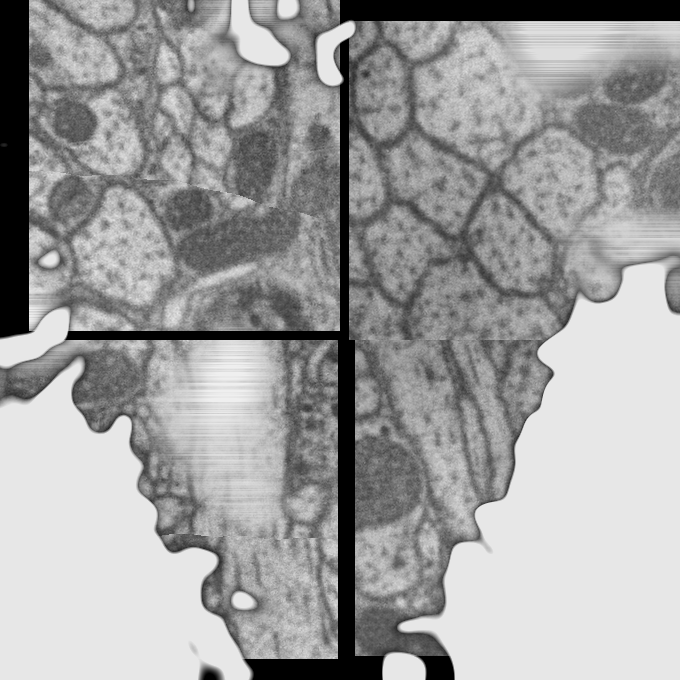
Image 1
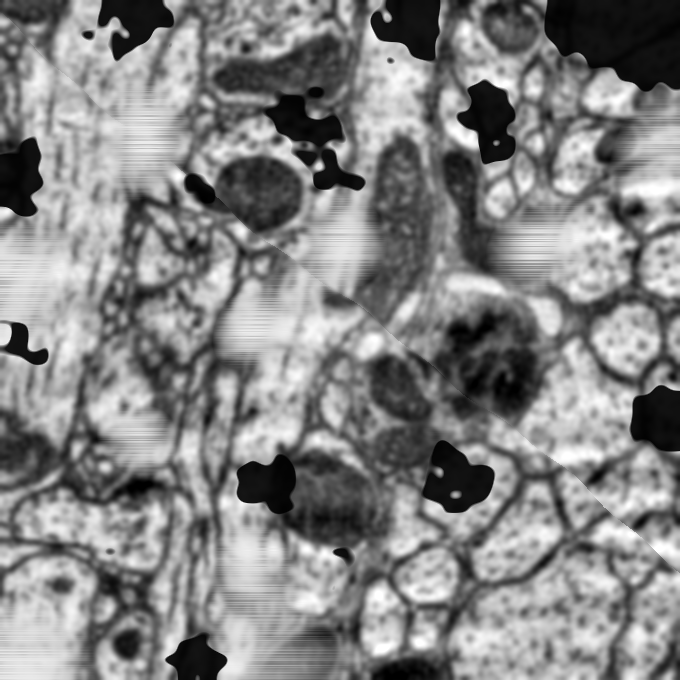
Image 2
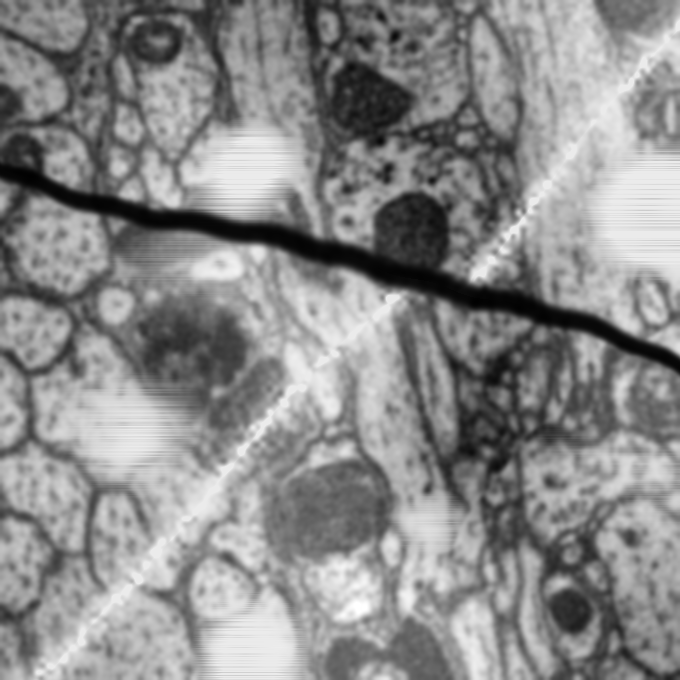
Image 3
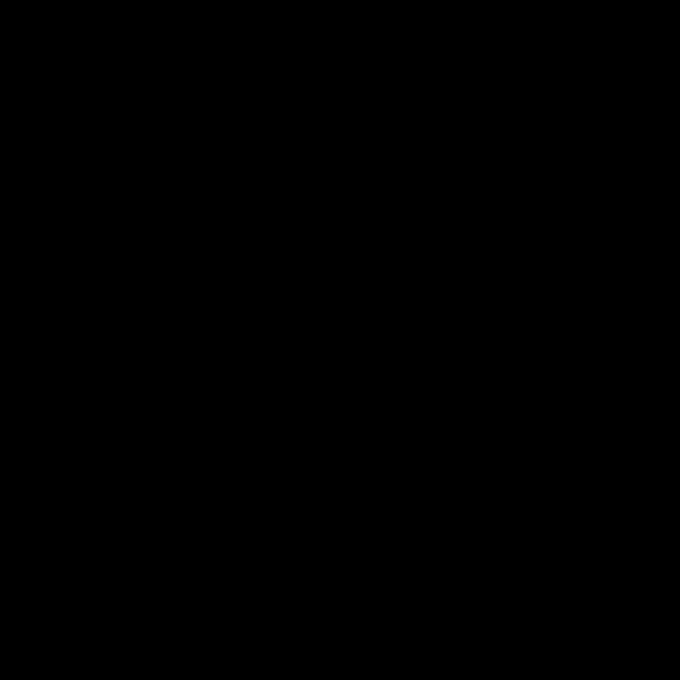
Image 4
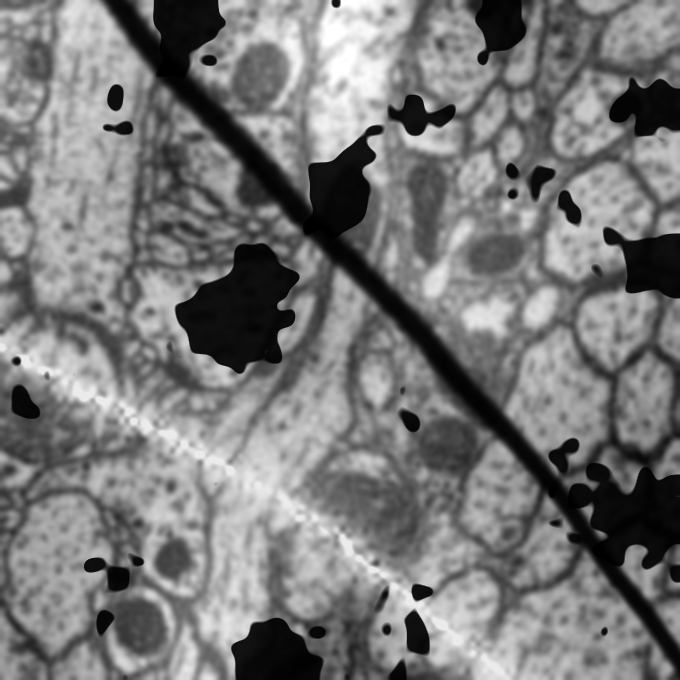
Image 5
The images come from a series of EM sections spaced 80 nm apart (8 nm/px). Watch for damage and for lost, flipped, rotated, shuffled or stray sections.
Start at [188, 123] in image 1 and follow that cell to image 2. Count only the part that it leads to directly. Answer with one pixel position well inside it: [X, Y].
[527, 119]

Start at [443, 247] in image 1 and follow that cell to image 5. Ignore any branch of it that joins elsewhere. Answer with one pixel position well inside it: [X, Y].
[636, 556]

